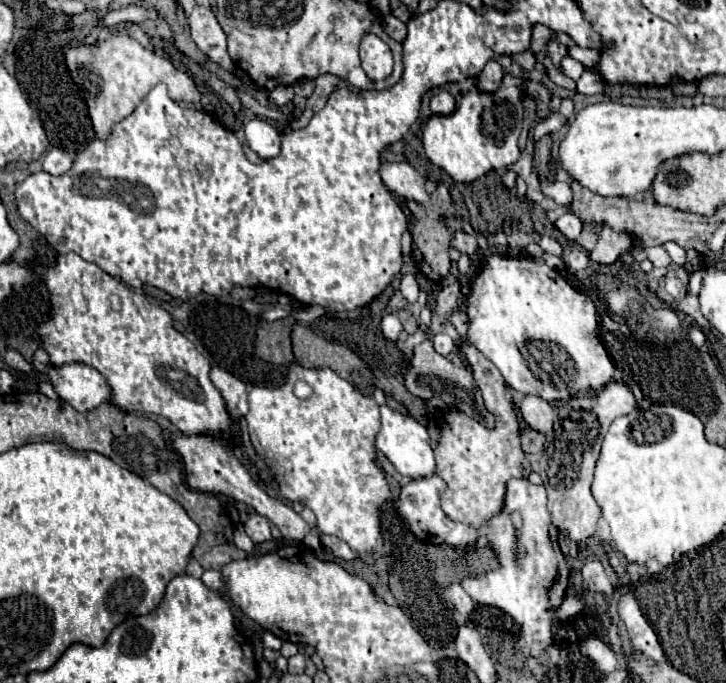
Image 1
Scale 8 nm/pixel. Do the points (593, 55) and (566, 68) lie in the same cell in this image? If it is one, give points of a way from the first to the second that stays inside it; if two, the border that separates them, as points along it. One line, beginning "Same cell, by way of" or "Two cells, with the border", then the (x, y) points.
Two cells, with the border (568, 55), (571, 56), (571, 58), (574, 58), (575, 60), (581, 62), (581, 64), (583, 64), (583, 66), (586, 68)

